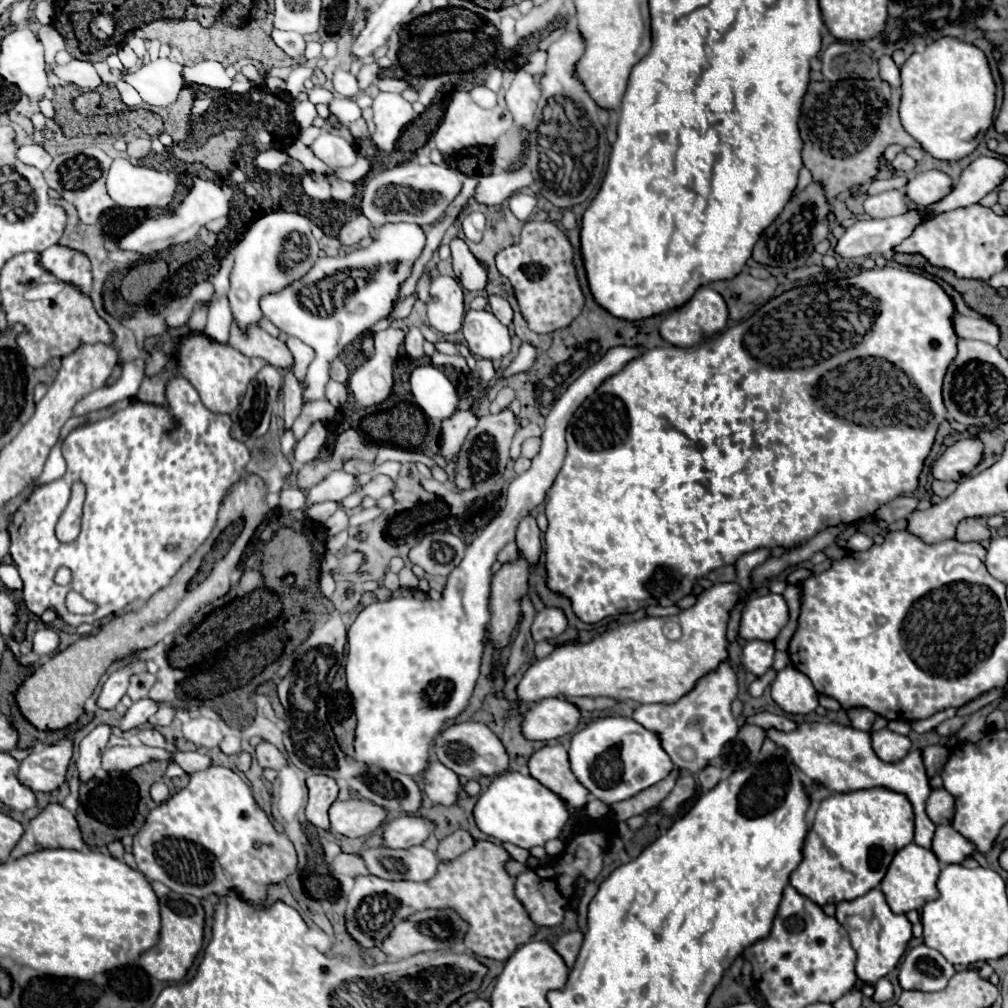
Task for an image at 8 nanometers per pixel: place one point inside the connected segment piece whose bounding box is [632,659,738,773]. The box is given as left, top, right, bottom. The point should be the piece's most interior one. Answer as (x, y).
(702, 720)

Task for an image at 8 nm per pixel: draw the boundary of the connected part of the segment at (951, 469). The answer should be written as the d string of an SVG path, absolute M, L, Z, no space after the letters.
M960 439L950 445L940 459L932 465L932 477L938 481L956 481L966 479L982 457L982 443L978 439Z

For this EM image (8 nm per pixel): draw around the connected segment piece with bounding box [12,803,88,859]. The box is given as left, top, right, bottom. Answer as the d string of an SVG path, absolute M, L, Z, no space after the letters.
M58 803L46 805L26 827L24 835L12 849L12 857L40 851L40 849L76 849L86 851L86 843L80 837L78 823L74 815Z

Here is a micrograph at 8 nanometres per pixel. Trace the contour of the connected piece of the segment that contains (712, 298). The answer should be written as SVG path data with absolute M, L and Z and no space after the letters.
M700 287L692 295L692 299L688 299L688 303L684 303L682 307L676 307L664 315L664 319L660 323L660 335L672 345L692 347L692 345L698 345L704 339L710 339L716 333L720 333L726 327L726 321L728 321L728 309L726 309L722 295L710 287Z

